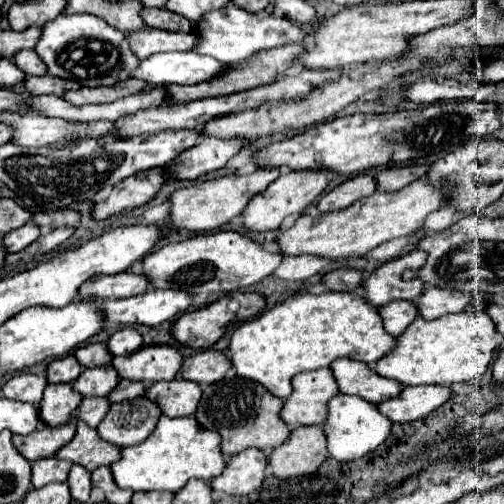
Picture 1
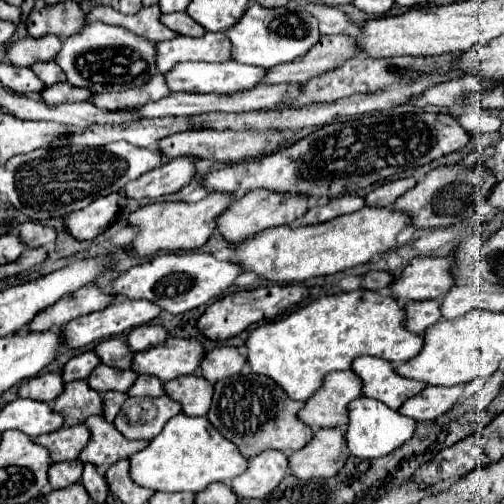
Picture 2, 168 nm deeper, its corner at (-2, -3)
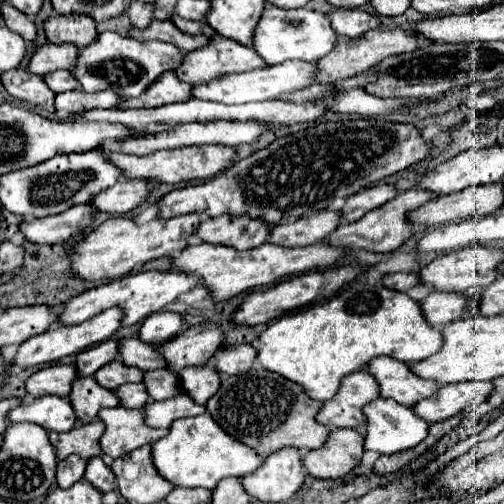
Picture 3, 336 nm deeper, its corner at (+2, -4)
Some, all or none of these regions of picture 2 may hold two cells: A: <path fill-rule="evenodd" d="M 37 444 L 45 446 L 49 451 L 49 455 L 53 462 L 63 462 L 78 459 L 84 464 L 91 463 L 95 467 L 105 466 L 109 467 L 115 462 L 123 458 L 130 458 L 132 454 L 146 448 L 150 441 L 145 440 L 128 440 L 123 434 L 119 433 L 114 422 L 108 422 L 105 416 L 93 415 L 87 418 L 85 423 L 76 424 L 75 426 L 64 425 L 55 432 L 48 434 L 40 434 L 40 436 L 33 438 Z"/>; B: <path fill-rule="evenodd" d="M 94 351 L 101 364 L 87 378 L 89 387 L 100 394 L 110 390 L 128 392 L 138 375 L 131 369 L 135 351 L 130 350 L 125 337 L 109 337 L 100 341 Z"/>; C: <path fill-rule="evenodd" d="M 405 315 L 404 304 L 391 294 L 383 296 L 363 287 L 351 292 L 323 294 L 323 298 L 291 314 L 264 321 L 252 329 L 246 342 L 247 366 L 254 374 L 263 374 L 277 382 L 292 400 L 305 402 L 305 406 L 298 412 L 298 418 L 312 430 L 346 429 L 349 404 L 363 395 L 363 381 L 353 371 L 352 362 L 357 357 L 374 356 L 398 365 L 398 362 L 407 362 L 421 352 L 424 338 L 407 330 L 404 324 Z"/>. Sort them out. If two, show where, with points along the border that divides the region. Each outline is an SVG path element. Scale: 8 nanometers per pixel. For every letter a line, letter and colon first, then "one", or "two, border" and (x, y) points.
A: two, border (85, 423), (84, 425), (88, 429), (90, 437), (78, 454), (78, 458)
B: two, border (101, 363), (119, 369), (130, 369)
C: two, border (351, 369), (333, 370), (330, 372), (323, 379), (318, 390), (305, 402)

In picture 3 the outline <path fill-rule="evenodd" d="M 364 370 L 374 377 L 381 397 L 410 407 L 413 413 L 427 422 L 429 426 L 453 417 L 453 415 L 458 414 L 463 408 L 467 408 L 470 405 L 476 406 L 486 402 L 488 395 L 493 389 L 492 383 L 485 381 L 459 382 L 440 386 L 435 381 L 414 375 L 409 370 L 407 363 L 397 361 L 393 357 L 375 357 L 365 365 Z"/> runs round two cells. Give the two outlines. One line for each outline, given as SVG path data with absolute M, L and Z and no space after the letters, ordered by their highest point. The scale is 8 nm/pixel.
M375 357L364 370L374 377L381 397L407 407L436 394L440 386L435 381L414 375L407 363L393 357Z
M459 382L439 386L436 394L417 401L410 409L429 426L458 414L463 408L486 402L491 382Z

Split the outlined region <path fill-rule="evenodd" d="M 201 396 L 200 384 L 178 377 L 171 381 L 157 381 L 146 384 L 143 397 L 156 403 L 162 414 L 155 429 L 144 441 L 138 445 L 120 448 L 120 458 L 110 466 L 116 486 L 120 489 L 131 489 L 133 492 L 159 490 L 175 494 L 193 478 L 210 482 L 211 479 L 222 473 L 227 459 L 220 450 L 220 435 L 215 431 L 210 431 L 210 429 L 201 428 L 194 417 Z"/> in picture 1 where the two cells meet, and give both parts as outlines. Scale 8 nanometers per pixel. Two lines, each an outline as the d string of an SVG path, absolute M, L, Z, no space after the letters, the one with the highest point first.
M178 377L146 384L143 395L158 405L162 415L172 418L194 416L201 396L200 384Z
M162 415L155 429L138 445L120 448L120 458L111 464L111 474L120 489L133 492L179 491L191 479L210 482L222 473L226 458L220 450L219 433L201 428L194 416L172 418Z

